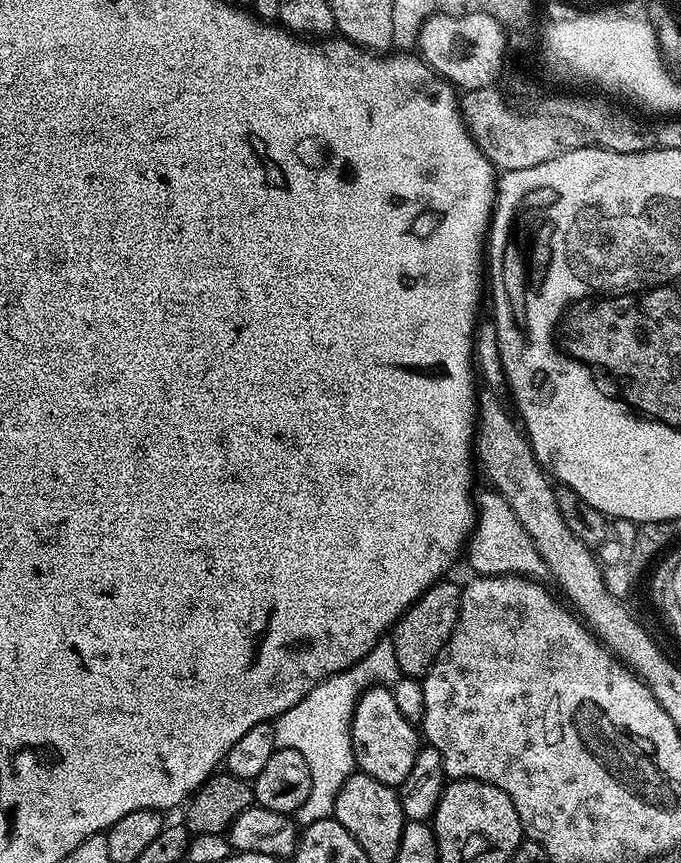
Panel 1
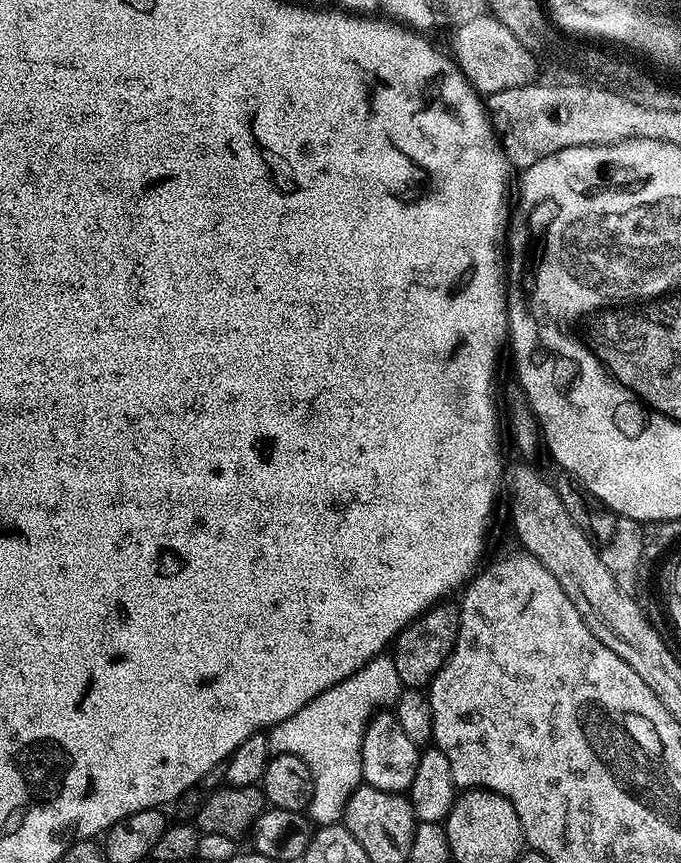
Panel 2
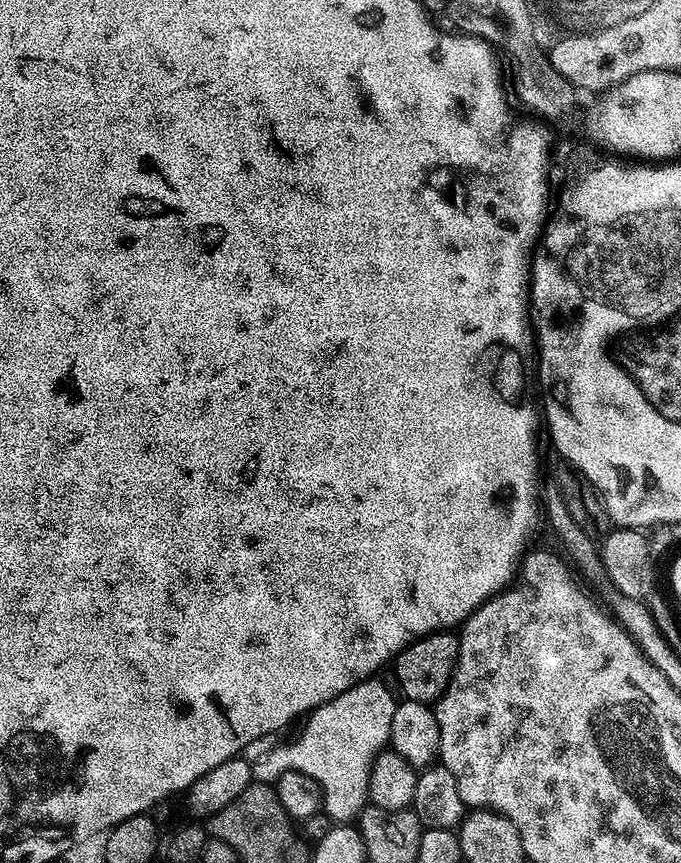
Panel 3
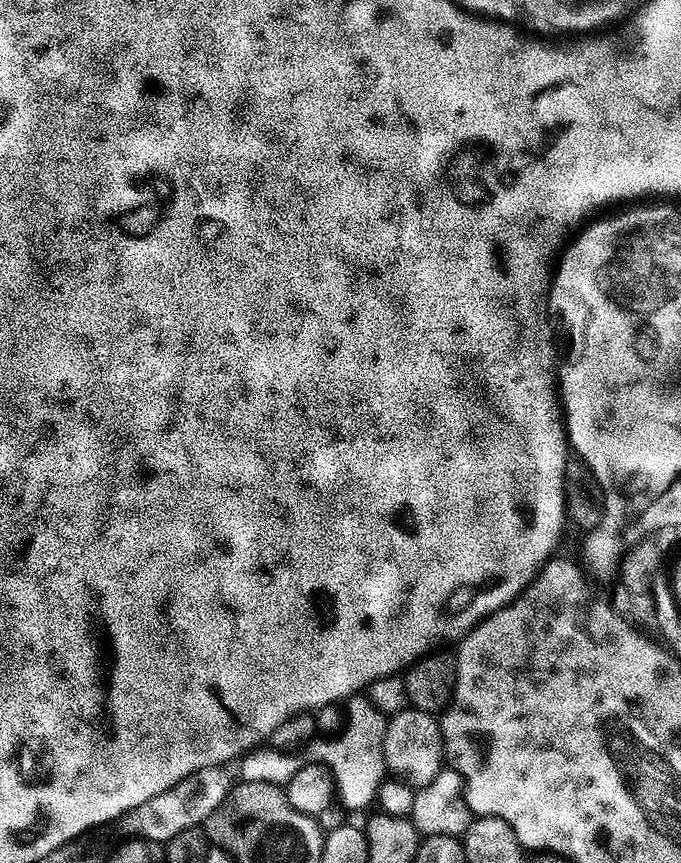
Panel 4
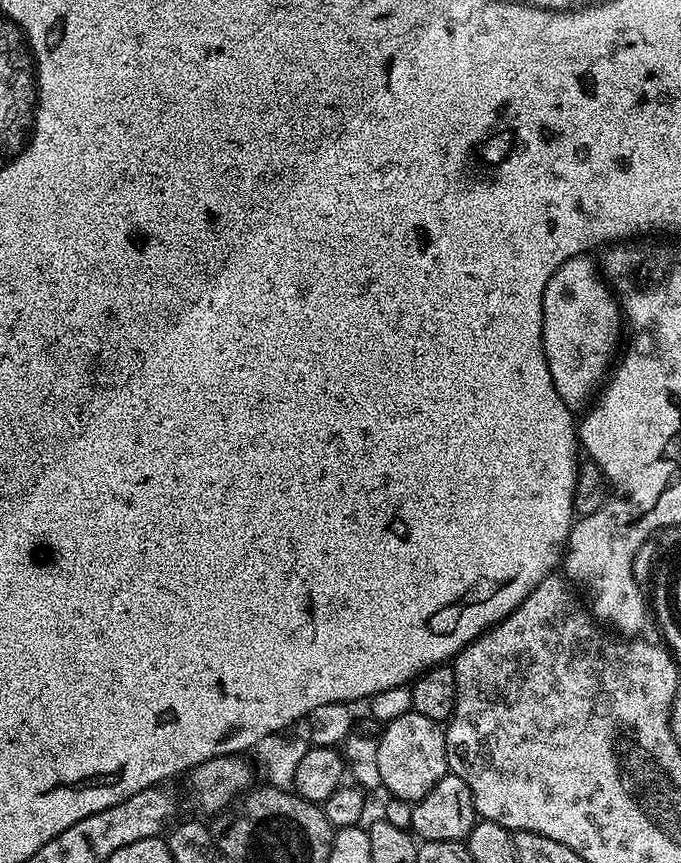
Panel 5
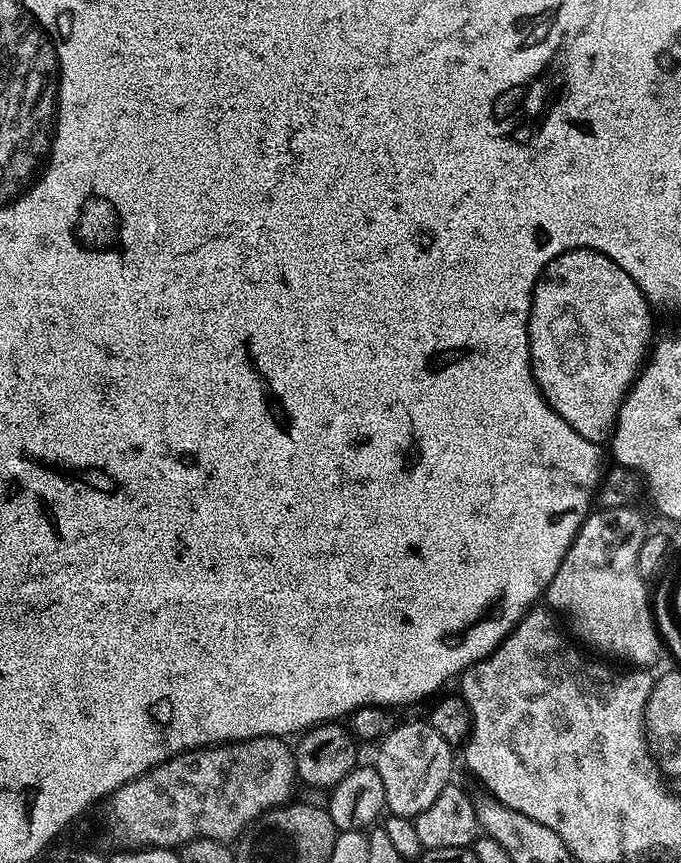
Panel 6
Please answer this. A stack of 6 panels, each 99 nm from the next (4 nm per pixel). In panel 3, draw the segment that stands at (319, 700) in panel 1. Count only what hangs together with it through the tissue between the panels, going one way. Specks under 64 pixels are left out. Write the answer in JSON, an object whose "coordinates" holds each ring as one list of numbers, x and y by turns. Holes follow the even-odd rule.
{"coordinates":[[380,678,359,680,350,686,350,690,313,708,303,721,304,729,289,744,278,745,258,764,259,771,261,768,268,778,280,776,290,768,310,774,310,778,314,778,322,790,323,811,333,818,359,817,368,800,368,783,374,758,389,743,390,722,398,703,397,693,389,688]]}

